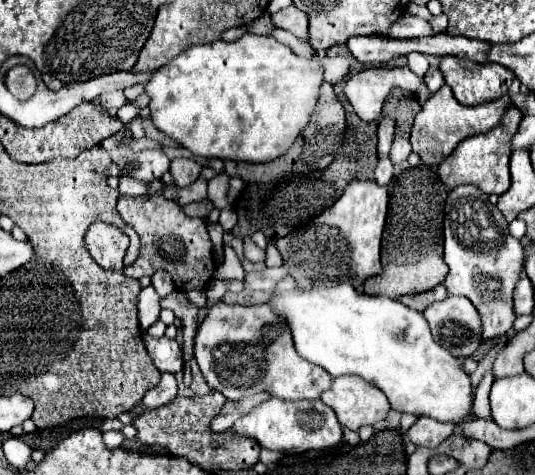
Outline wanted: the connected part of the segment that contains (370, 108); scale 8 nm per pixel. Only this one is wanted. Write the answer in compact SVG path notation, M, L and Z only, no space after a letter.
M407 66L403 68L367 68L353 74L345 84L345 96L361 120L377 120L385 98L393 88L417 92L423 79Z

